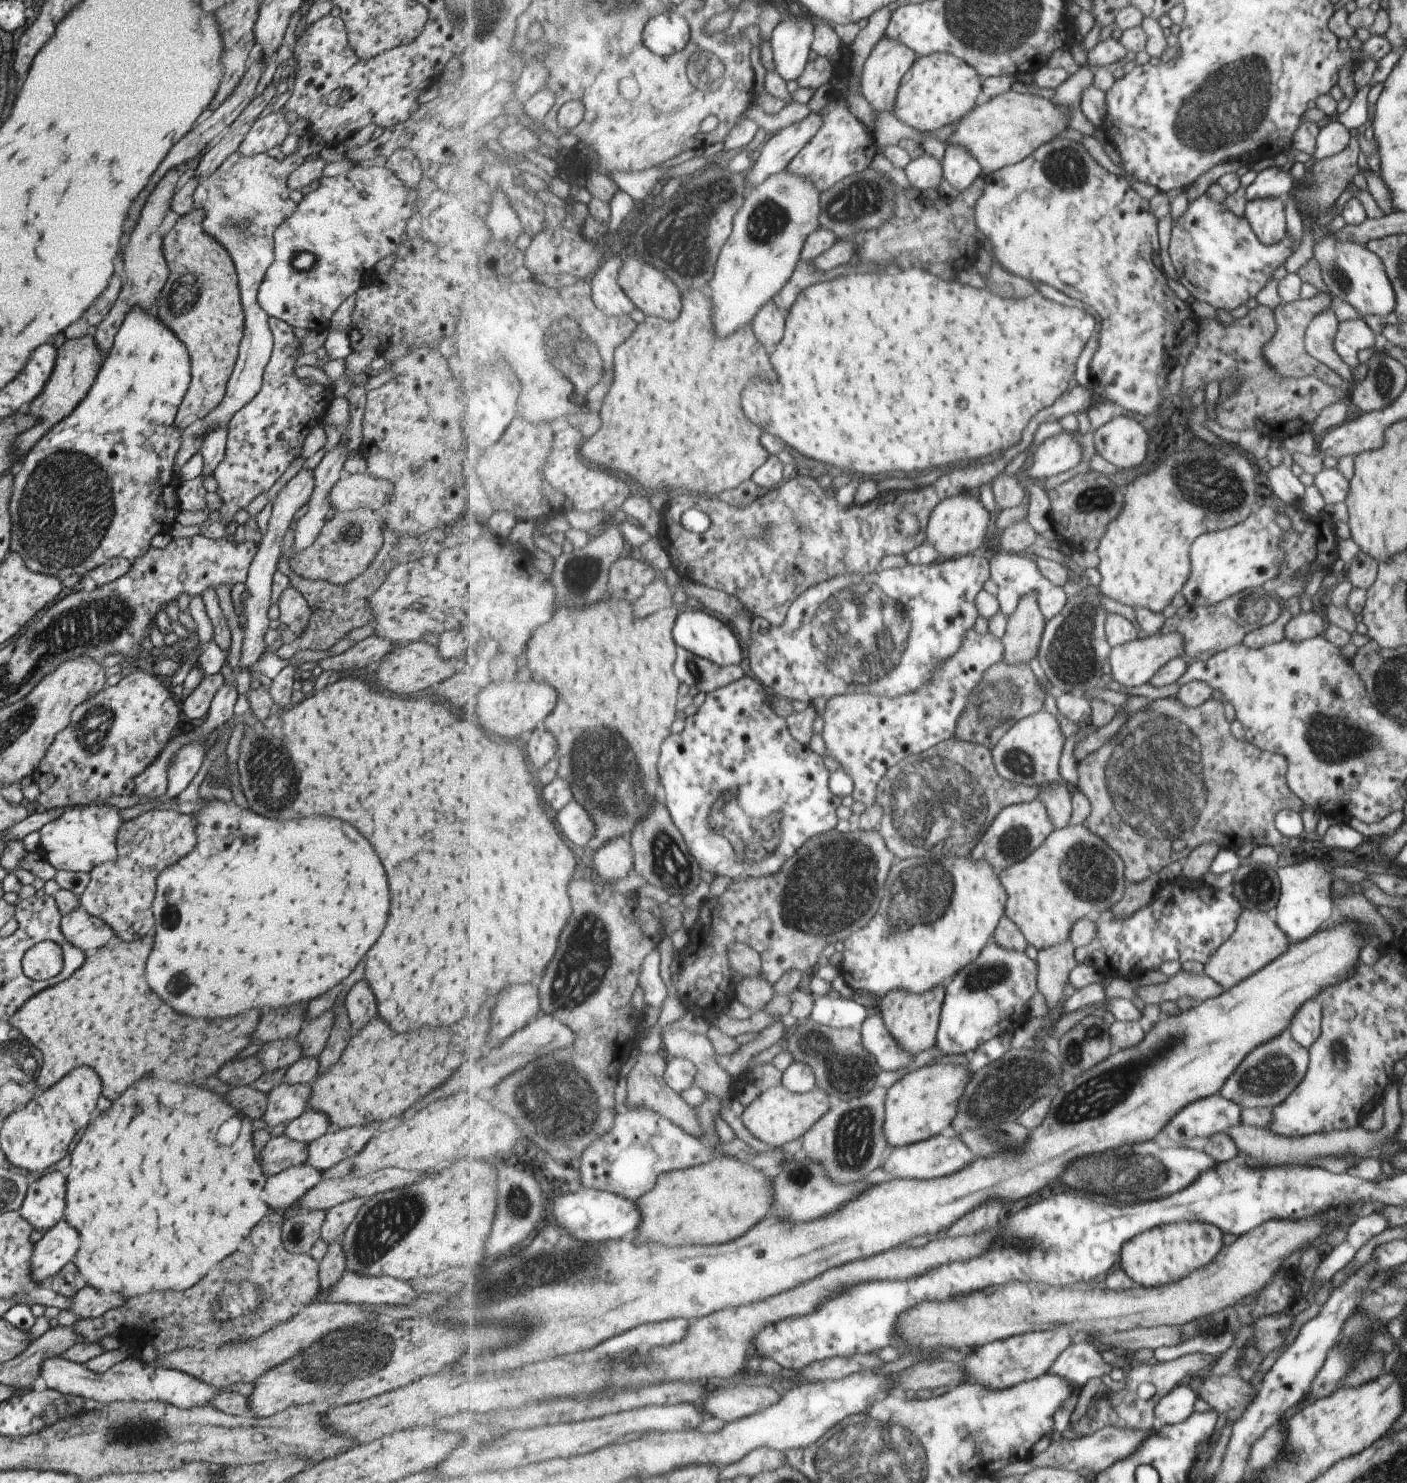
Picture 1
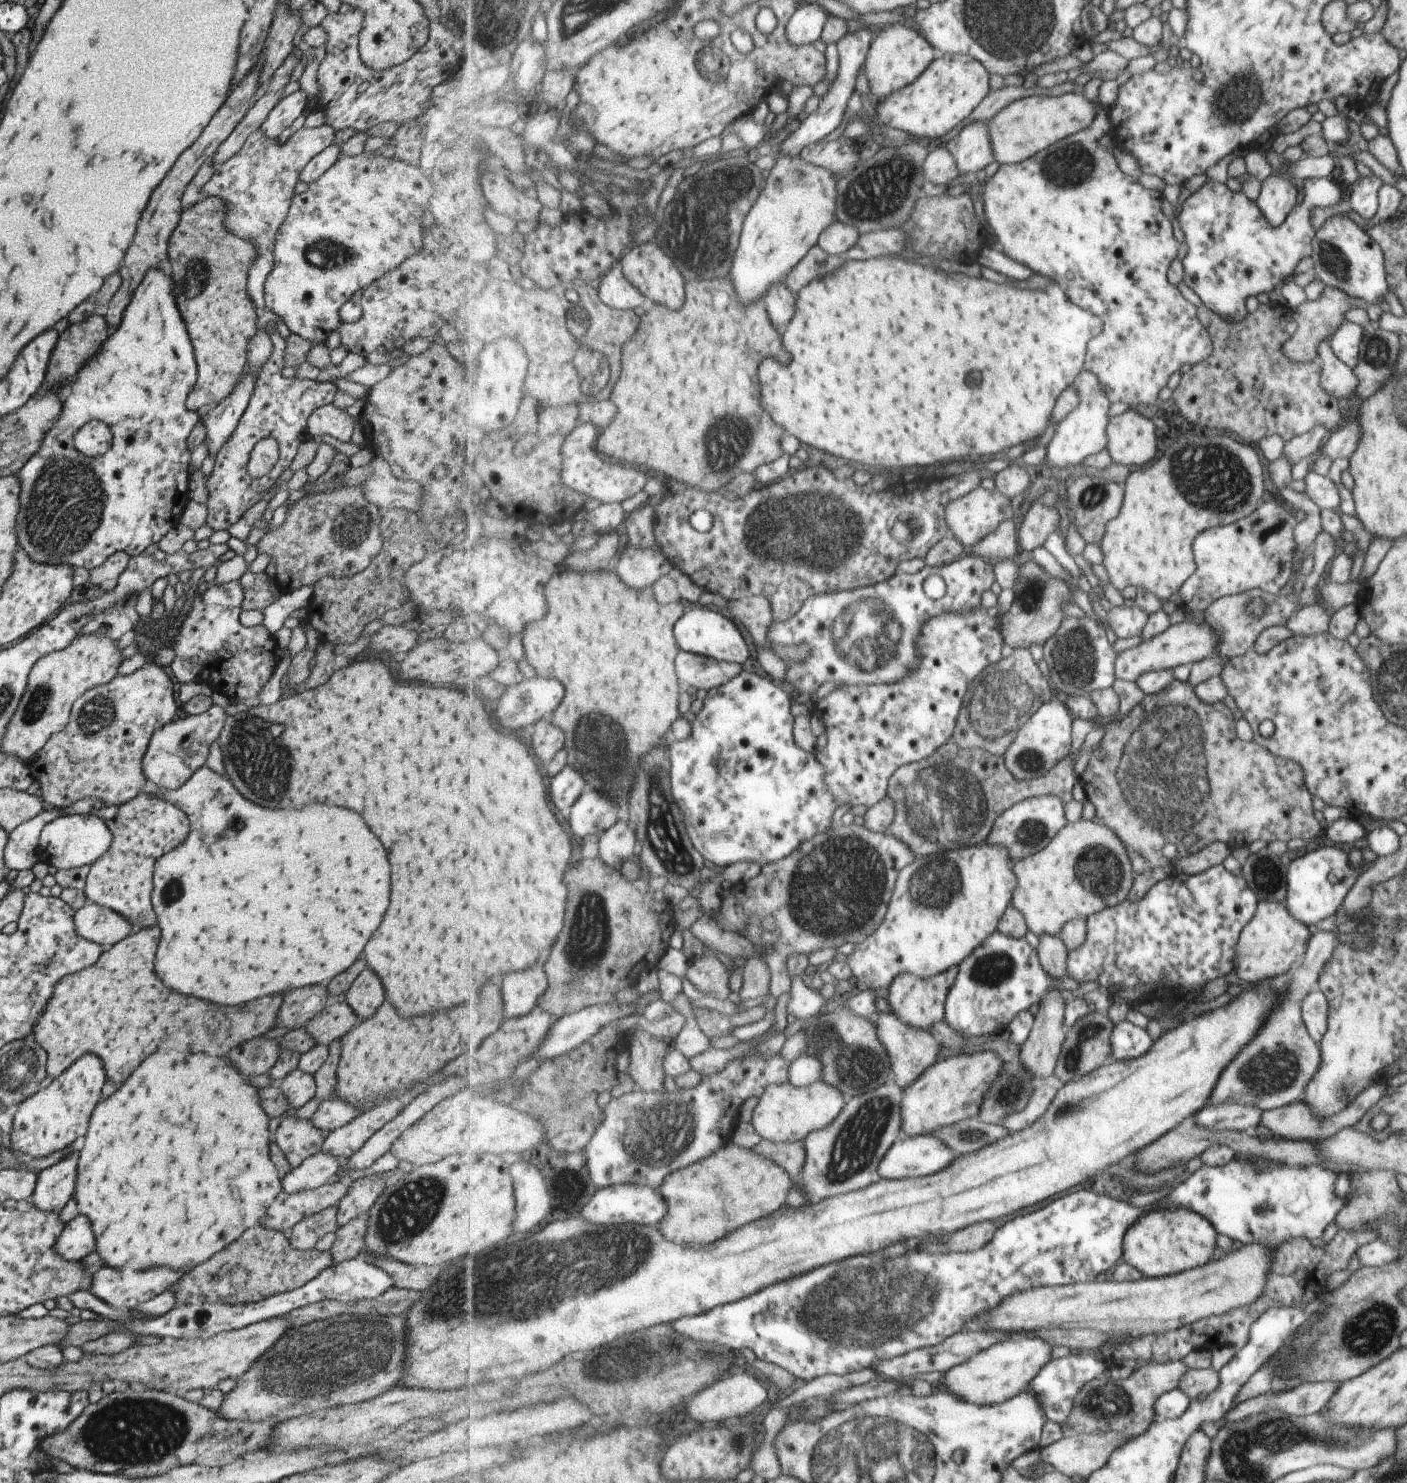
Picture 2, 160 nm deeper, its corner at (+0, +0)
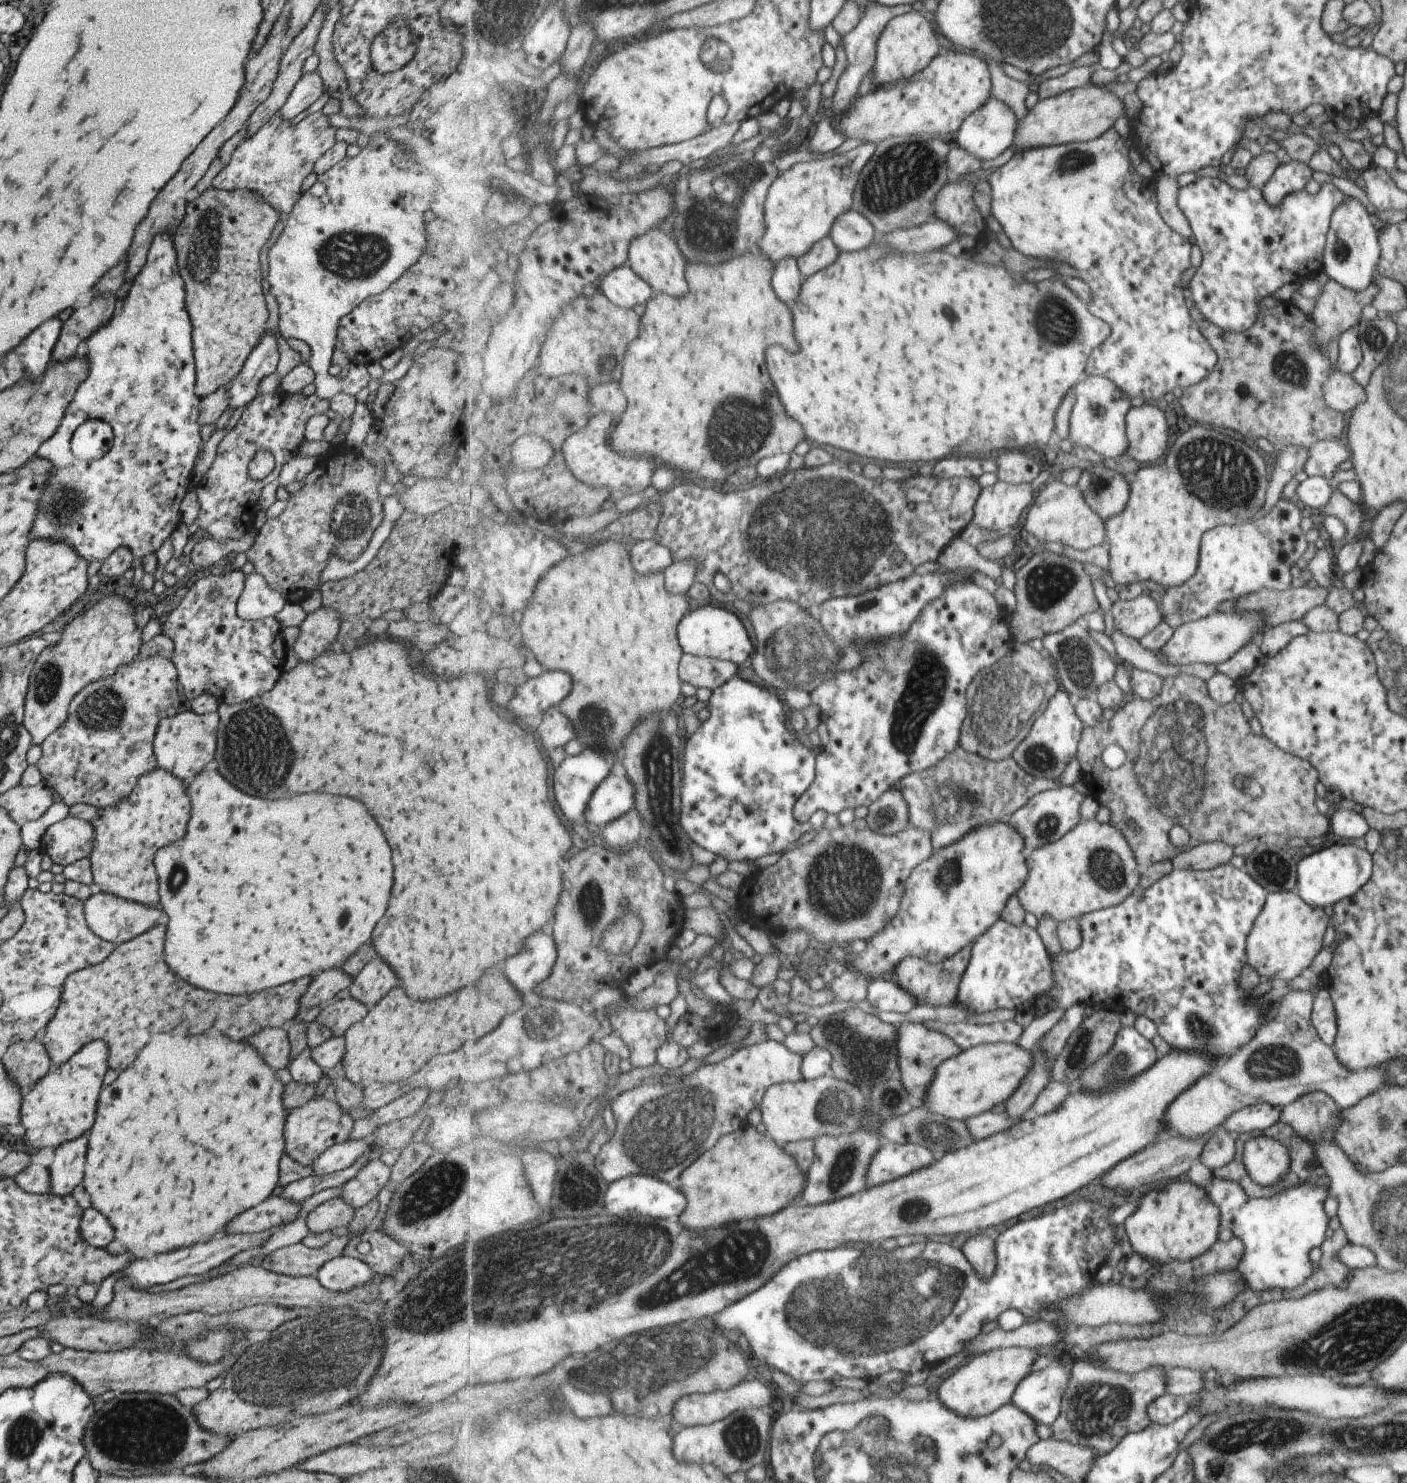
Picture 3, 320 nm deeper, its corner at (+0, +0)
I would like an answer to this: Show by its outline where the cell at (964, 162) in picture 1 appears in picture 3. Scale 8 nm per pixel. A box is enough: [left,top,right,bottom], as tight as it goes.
[956,96,1019,161]

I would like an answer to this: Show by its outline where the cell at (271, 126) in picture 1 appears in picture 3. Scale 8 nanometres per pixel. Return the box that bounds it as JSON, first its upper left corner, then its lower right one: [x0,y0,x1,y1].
[278,70,325,121]

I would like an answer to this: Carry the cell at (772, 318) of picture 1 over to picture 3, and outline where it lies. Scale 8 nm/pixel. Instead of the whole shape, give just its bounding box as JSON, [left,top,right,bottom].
[773,258,805,306]

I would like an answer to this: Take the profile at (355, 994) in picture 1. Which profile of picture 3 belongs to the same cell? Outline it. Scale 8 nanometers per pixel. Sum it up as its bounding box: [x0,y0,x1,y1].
[348,956,397,1008]

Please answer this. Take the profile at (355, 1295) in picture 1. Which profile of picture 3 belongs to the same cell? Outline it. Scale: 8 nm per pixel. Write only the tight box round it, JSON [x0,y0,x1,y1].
[314,1254,373,1292]

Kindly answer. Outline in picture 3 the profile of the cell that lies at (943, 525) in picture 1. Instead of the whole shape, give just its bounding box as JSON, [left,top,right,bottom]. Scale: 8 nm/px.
[972,481,1035,534]

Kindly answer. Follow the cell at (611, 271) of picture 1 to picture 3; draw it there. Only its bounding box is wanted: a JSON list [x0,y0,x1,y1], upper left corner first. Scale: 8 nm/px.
[600,264,653,308]

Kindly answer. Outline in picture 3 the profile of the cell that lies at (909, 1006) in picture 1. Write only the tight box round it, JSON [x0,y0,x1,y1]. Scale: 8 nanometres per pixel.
[896,946,972,1007]

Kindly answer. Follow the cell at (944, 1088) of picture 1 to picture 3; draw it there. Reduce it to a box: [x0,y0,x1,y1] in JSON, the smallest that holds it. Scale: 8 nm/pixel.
[920,1043,1033,1121]

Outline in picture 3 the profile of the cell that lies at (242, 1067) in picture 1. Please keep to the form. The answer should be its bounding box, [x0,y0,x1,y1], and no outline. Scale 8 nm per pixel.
[249,1027,290,1071]

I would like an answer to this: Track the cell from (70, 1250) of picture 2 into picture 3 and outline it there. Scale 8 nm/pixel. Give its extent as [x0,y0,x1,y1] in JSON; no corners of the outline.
[79,1208,113,1248]

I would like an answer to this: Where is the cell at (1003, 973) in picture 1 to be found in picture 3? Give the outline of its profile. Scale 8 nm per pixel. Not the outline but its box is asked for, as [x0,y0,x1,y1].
[956,919,1056,1014]

